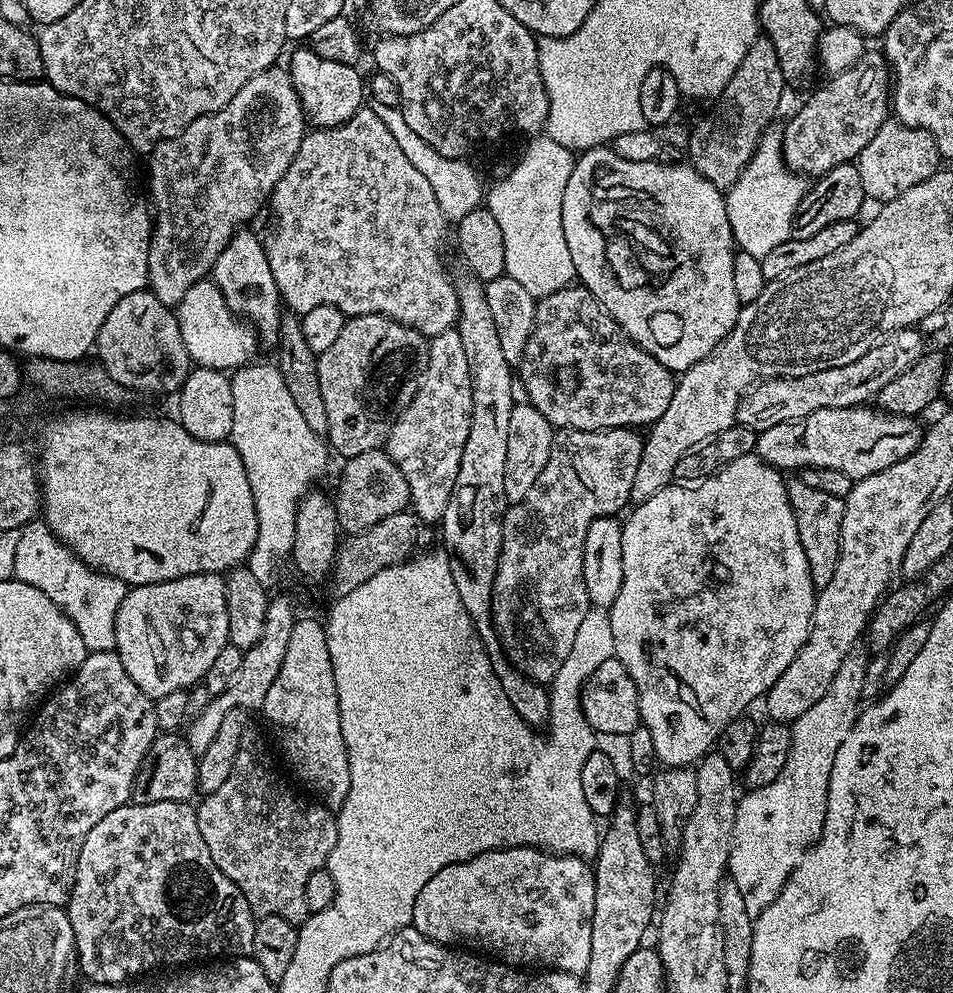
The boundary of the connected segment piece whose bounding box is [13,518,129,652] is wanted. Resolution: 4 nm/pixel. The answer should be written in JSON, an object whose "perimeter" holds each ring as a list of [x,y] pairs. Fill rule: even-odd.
{"perimeter":[[[43,519],[31,520],[29,524],[20,529],[21,537],[18,550],[15,553],[13,577],[26,582],[26,586],[34,586],[34,590],[42,590],[50,602],[58,605],[68,615],[70,622],[82,634],[82,642],[86,642],[89,652],[110,652],[116,647],[116,619],[118,618],[118,606],[122,606],[122,598],[128,592],[129,585],[123,580],[115,580],[113,576],[107,576],[104,572],[97,572],[95,568],[89,568],[87,564],[77,558],[68,545],[63,544],[53,534]]]}

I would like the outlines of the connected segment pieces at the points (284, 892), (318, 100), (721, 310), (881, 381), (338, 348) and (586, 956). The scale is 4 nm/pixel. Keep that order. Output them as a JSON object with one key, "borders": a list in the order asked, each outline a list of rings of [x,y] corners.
{"borders":[[[[256,726],[247,728],[230,778],[218,790],[207,793],[196,808],[198,830],[202,830],[210,858],[242,890],[253,916],[277,916],[299,926],[310,915],[306,884],[315,871],[327,865],[330,850],[336,848],[336,816],[323,803],[311,804],[287,788],[263,748]]],[[[300,48],[292,56],[290,71],[294,90],[298,90],[304,107],[304,119],[313,129],[345,124],[365,103],[365,77],[360,77],[353,65],[338,62],[331,55],[319,56],[308,48]]],[[[608,146],[585,149],[577,157],[568,184],[566,184],[566,190],[564,190],[562,222],[566,246],[569,247],[570,258],[573,260],[576,271],[575,279],[586,290],[590,290],[593,298],[620,323],[621,330],[635,344],[640,345],[642,350],[646,350],[654,358],[658,358],[658,362],[662,362],[662,366],[666,366],[673,374],[685,372],[687,368],[709,356],[728,337],[742,307],[738,294],[734,294],[733,258],[736,245],[723,191],[714,186],[696,168],[684,162],[679,164],[662,164],[658,160],[646,163],[630,162]]],[[[919,327],[901,328],[895,333],[894,338],[873,344],[870,351],[862,354],[862,358],[846,366],[818,370],[805,376],[782,376],[774,380],[761,380],[740,397],[736,424],[751,428],[753,432],[759,434],[770,430],[770,426],[800,420],[806,414],[814,414],[814,410],[854,408],[863,405],[875,398],[882,390],[882,386],[886,386],[886,382],[898,378],[902,370],[918,362],[918,358],[926,351],[923,338],[925,339]]],[[[366,314],[345,319],[342,334],[330,345],[330,350],[319,353],[318,374],[322,399],[326,401],[328,432],[336,435],[334,452],[349,458],[367,451],[383,449],[388,442],[388,435],[401,412],[410,406],[420,389],[420,380],[424,368],[428,365],[429,337],[405,324],[390,319],[389,316]]],[[[498,848],[495,852],[483,852],[461,864],[451,864],[426,886],[422,886],[422,894],[418,894],[418,902],[414,902],[414,914],[412,915],[411,927],[417,928],[421,934],[428,940],[433,940],[435,944],[451,946],[456,950],[474,949],[477,953],[487,954],[503,963],[513,966],[539,966],[544,970],[555,970],[558,972],[569,972],[572,976],[584,974],[587,967],[590,966],[590,948],[591,948],[591,920],[594,918],[595,908],[595,878],[596,873],[593,865],[587,859],[570,856],[567,854],[557,854],[546,852],[542,848]]]]}

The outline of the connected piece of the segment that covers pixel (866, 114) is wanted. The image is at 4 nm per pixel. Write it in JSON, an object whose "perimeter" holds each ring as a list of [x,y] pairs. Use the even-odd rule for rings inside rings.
{"perimeter":[[[865,51],[854,66],[827,79],[782,128],[787,166],[808,178],[819,178],[834,166],[853,163],[890,116],[890,69],[883,51]]]}

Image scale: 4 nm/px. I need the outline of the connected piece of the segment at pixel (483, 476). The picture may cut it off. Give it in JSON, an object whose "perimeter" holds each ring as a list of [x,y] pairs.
{"perimeter":[[[476,278],[469,279],[456,284],[458,319],[454,325],[454,331],[462,338],[462,347],[466,349],[466,362],[470,362],[472,417],[470,418],[470,434],[467,435],[466,446],[462,450],[462,462],[458,466],[458,478],[454,482],[454,490],[450,494],[450,502],[446,506],[446,514],[442,521],[445,544],[443,547],[448,553],[450,570],[454,574],[454,586],[458,586],[458,598],[462,598],[462,606],[466,606],[466,614],[470,614],[470,622],[474,622],[480,641],[488,652],[490,666],[494,670],[498,682],[502,682],[502,690],[506,690],[506,698],[510,698],[510,706],[514,706],[514,710],[518,710],[518,714],[526,723],[533,726],[544,726],[547,725],[550,714],[549,689],[543,683],[531,680],[526,674],[519,672],[509,662],[501,649],[496,624],[492,620],[494,578],[498,574],[502,526],[506,511],[504,475],[506,474],[506,442],[509,440],[510,410],[514,403],[514,397],[512,397],[514,368],[513,365],[512,368],[508,365],[508,356],[504,353],[505,340],[498,338],[498,326],[494,326],[494,314],[490,314],[490,302],[486,302],[484,284]]]}

